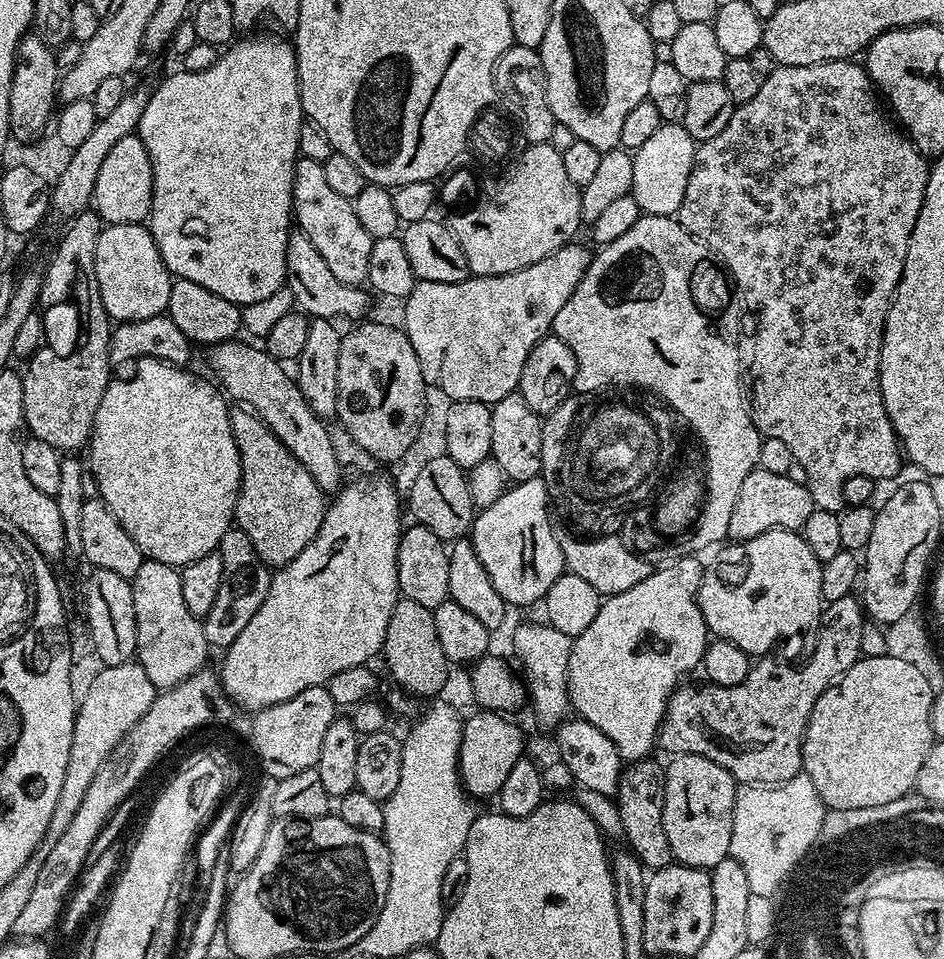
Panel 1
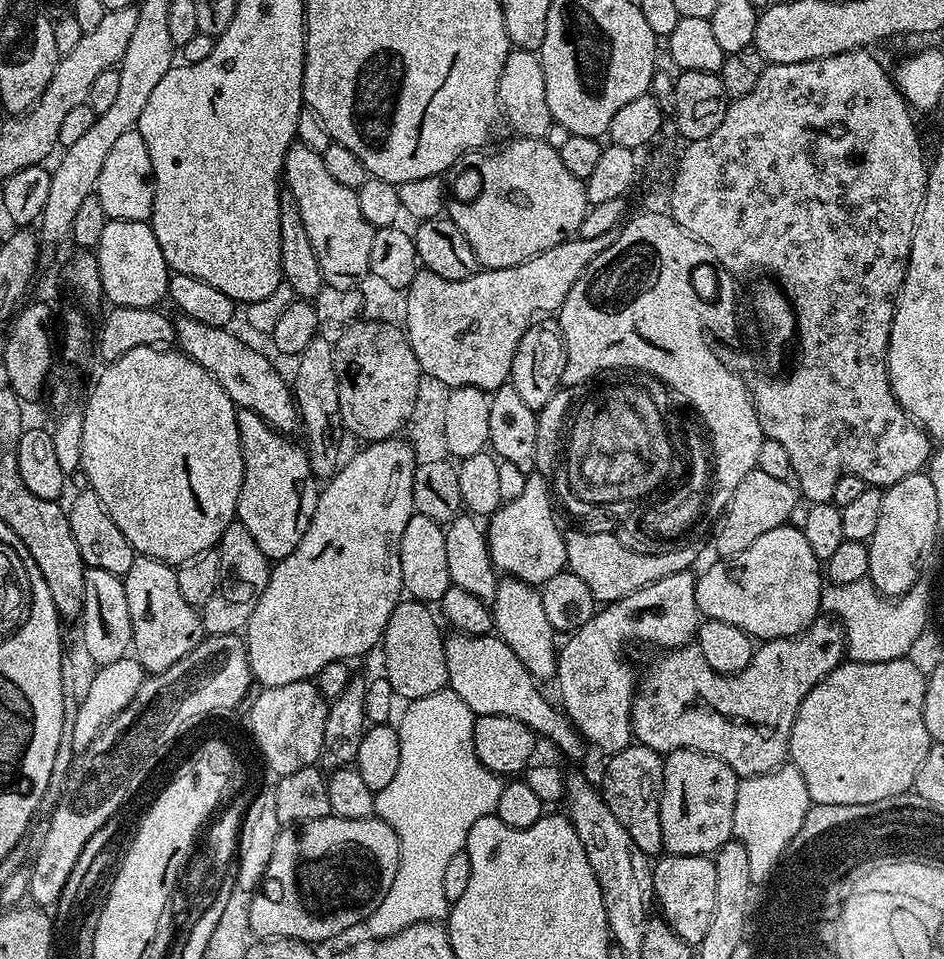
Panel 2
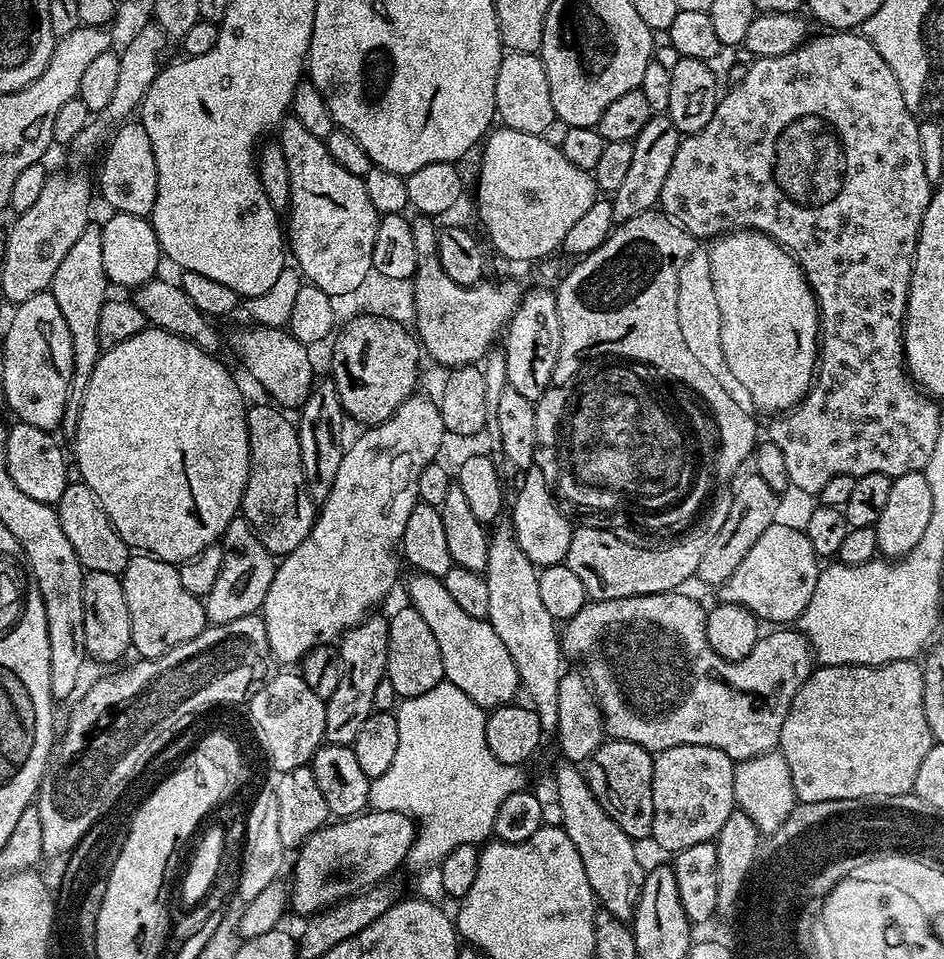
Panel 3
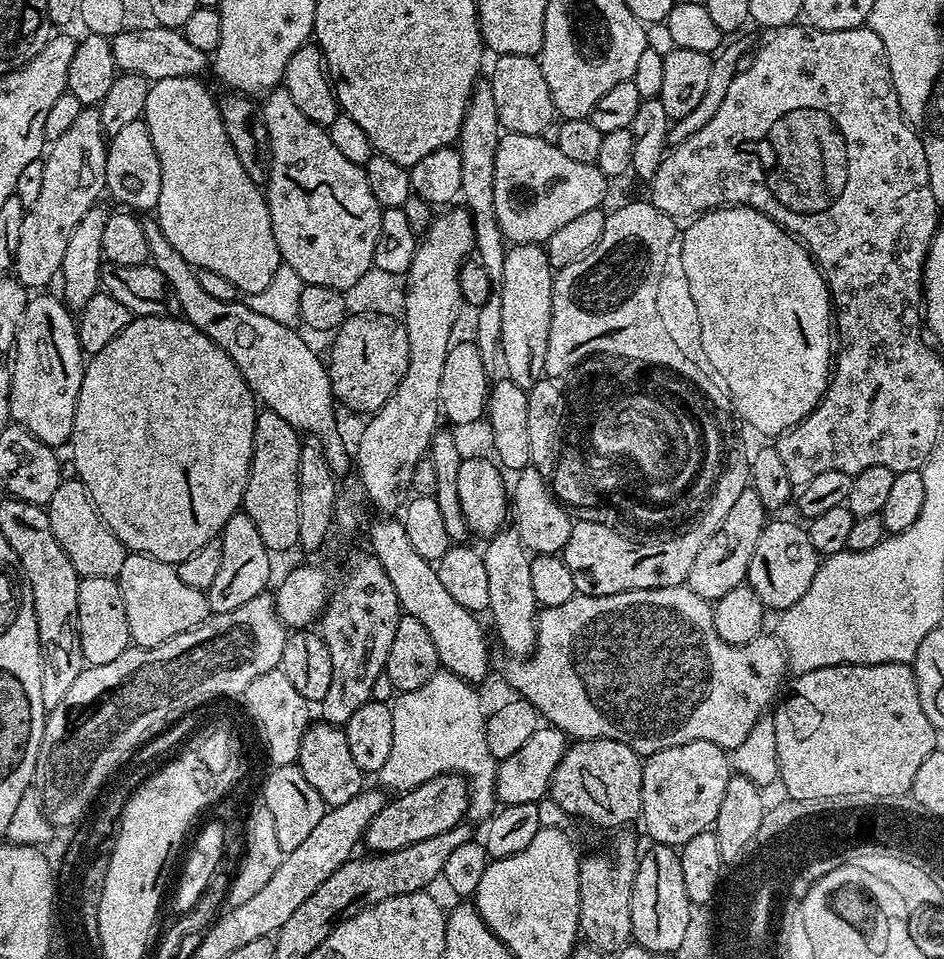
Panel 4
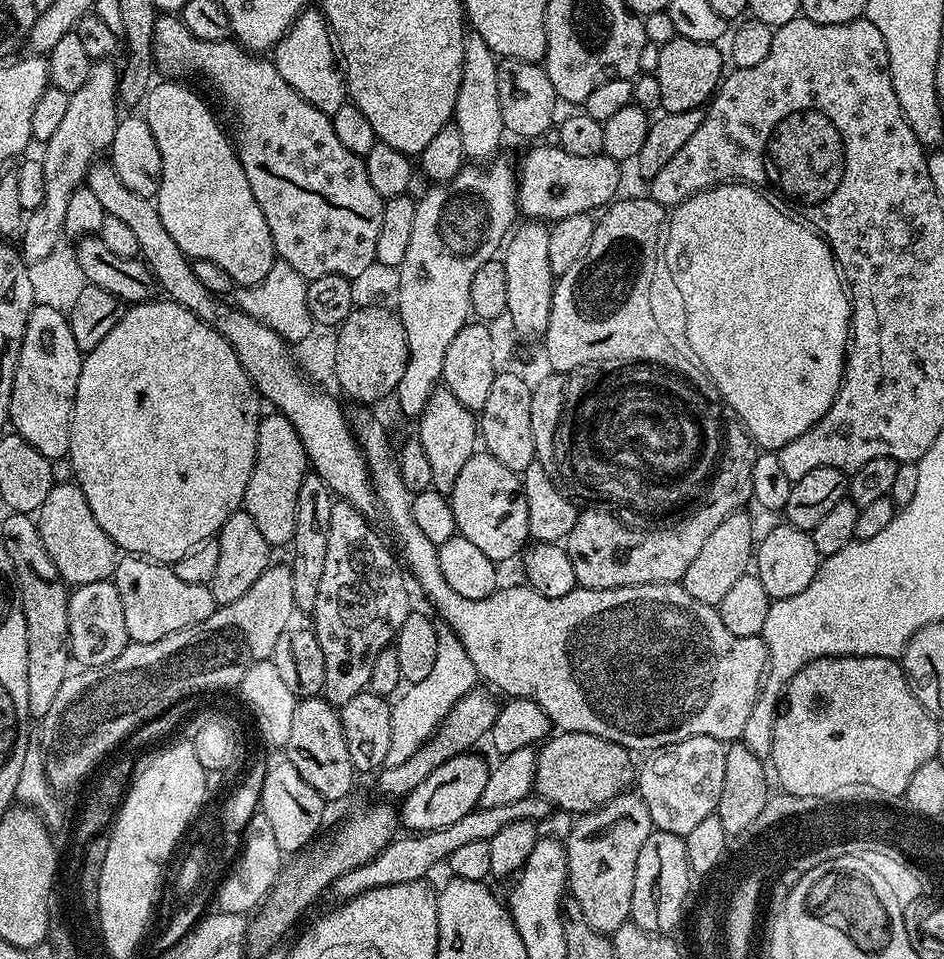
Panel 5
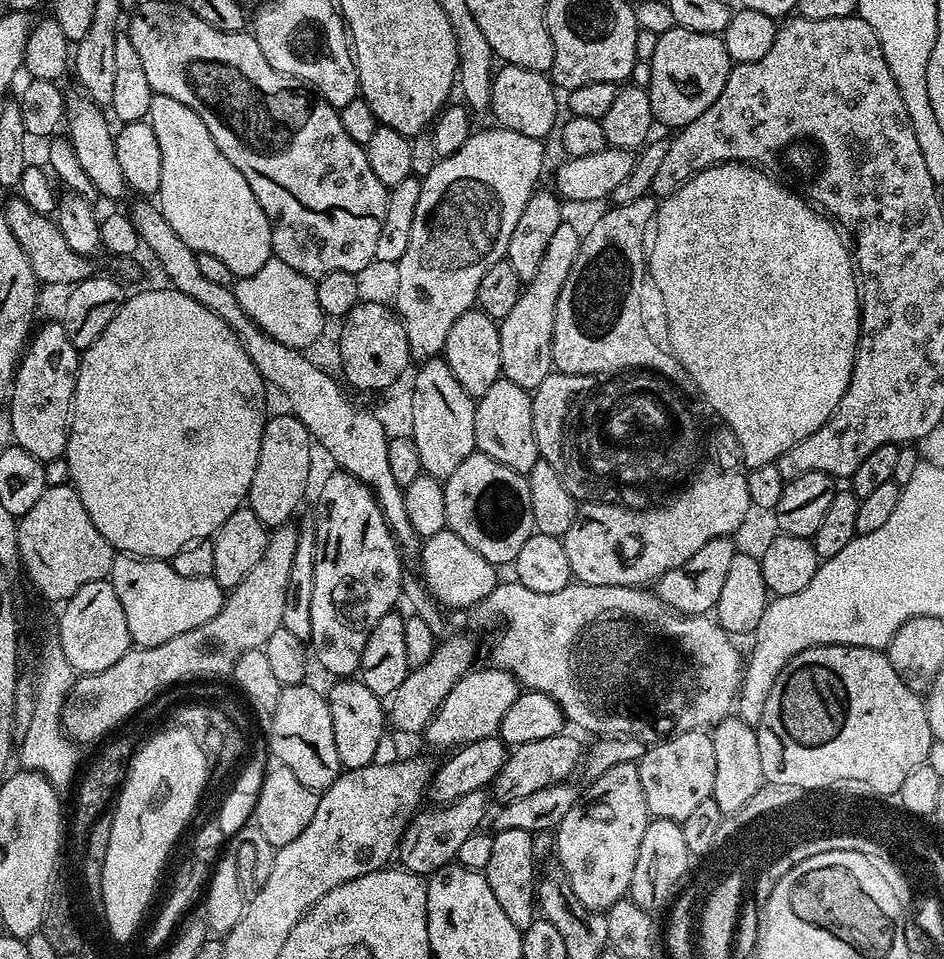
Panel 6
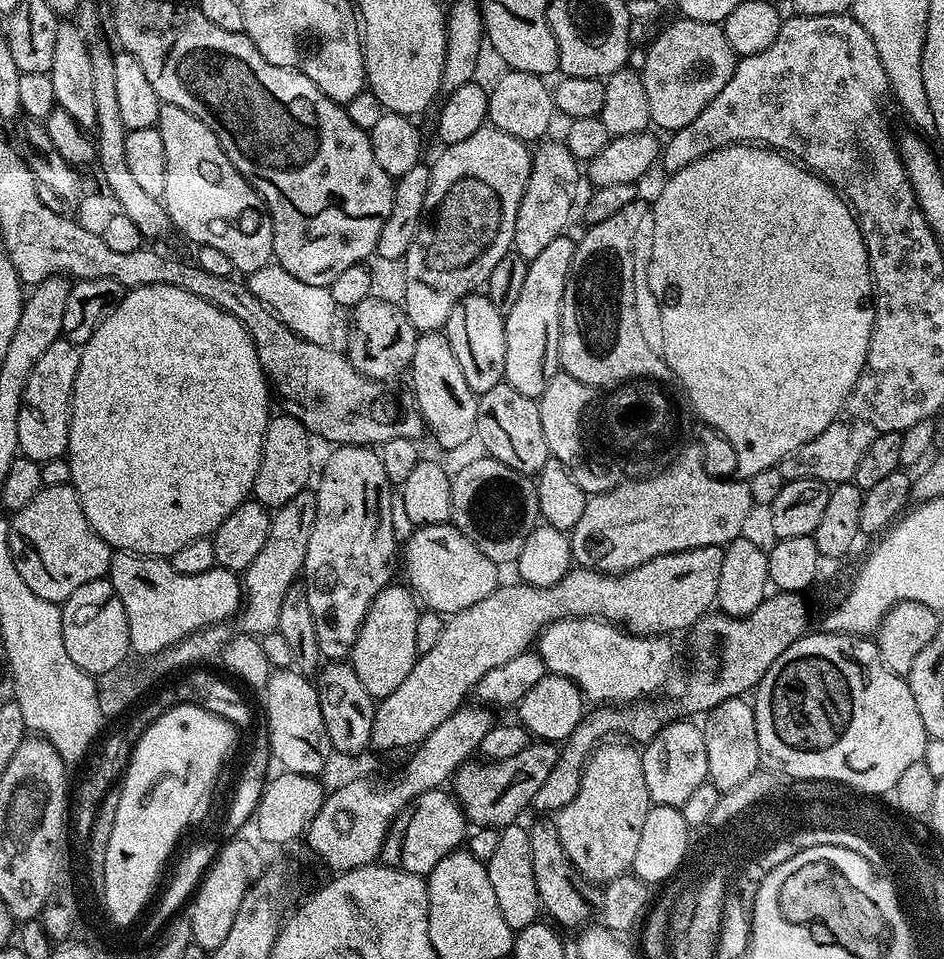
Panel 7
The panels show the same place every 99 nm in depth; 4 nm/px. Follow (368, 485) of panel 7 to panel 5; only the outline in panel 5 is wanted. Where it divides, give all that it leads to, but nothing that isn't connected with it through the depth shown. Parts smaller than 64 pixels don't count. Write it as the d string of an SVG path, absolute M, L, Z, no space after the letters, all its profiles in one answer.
M333 503L330 538L326 538L326 570L322 570L318 602L310 614L326 662L322 696L333 706L350 702L350 698L368 688L370 670L374 670L378 654L395 641L396 631L414 608L408 597L409 581L397 553L384 545L372 527L354 506Z

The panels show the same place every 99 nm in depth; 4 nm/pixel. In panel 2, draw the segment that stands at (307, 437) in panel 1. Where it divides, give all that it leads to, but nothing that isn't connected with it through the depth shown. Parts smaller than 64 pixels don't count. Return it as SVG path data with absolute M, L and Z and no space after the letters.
M183 314L174 320L176 326L175 343L179 351L189 356L198 366L202 366L226 390L226 394L236 404L237 409L254 410L277 432L292 434L301 427L300 409L289 381L280 377L280 372L259 352L244 340L239 340L227 327L207 325Z

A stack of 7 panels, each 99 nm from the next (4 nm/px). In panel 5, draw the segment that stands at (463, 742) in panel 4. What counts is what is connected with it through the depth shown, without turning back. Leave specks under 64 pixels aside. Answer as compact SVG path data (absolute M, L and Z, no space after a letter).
M444 621L435 623L437 635L437 661L427 678L409 685L397 701L393 701L390 718L389 753L386 754L386 766L404 764L431 738L441 726L445 717L467 693L477 687L479 676L470 661L469 654L458 642L450 625Z

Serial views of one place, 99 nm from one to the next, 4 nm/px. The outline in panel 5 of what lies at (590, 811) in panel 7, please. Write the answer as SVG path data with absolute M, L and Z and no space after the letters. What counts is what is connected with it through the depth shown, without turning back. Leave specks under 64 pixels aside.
M635 791L621 792L602 807L577 815L564 849L568 855L568 886L571 899L582 906L582 918L594 930L611 934L629 923L634 898L634 870L646 838L654 831L650 810Z

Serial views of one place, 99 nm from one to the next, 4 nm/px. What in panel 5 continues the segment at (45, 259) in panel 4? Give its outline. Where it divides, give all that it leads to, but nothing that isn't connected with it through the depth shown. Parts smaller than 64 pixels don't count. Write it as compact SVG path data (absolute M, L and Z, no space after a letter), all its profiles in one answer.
M100 60L92 64L86 82L70 94L69 108L65 111L64 121L61 121L53 137L45 141L42 159L43 173L46 177L46 195L38 210L27 215L24 233L20 237L21 253L29 263L46 258L63 237L70 196L87 179L89 169L99 157L97 155L102 150L107 151L113 142L120 119L117 99L119 71L117 65L113 64L114 62L110 60Z

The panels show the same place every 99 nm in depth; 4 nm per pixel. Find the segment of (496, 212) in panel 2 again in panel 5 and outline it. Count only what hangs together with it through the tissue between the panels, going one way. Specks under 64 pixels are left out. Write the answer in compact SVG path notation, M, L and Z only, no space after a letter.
M558 146L552 148L532 148L518 164L518 183L516 202L521 213L524 212L532 222L555 222L570 218L570 214L589 214L603 209L617 199L620 188L621 161L603 154L594 158L578 158L566 154Z

